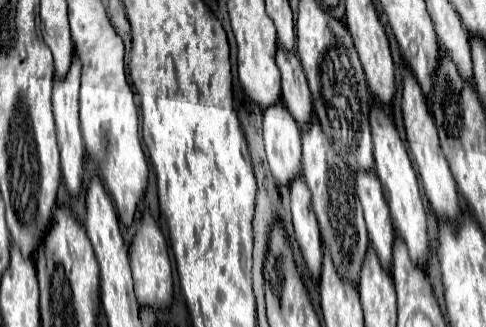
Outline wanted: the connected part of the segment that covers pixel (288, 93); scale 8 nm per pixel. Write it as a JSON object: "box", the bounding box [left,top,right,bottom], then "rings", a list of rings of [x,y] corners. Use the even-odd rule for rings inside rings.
{"box":[276,48,312,124],"rings":[[[278,48],[276,64],[282,74],[282,102],[294,116],[298,124],[306,124],[312,118],[312,96],[310,88],[302,70],[302,64],[298,62],[296,54],[290,50]]]}

